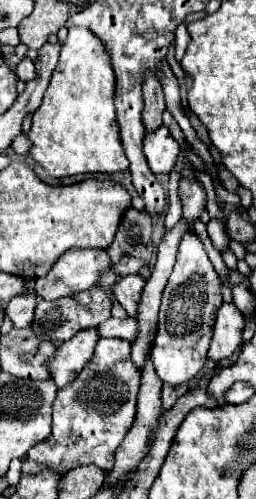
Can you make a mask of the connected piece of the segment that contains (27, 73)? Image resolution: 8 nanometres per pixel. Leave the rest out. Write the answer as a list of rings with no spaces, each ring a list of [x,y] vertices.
[[[24,58],[24,60],[18,64],[16,74],[18,74],[18,78],[20,78],[22,82],[30,82],[30,80],[36,76],[36,72],[34,72],[34,62],[32,62],[30,58]]]

